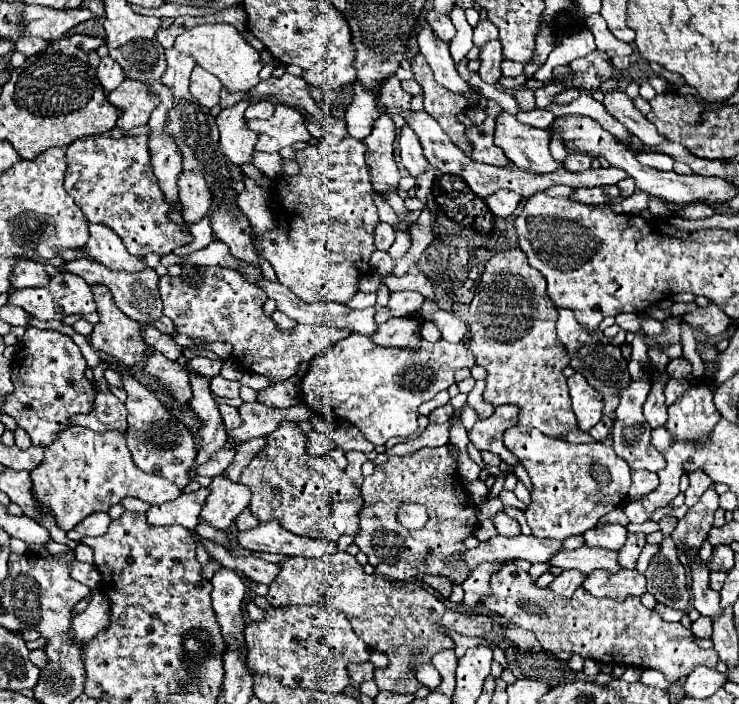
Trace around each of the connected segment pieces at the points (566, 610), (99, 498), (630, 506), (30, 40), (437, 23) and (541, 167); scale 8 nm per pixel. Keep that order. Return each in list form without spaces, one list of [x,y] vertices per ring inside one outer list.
[[[505,563],[503,569],[491,575],[491,589],[493,593],[483,599],[483,605],[511,623],[529,629],[545,651],[563,661],[571,655],[581,655],[583,659],[599,663],[657,669],[667,681],[685,677],[697,665],[715,669],[719,663],[715,649],[701,649],[687,627],[663,621],[653,609],[647,609],[639,597],[627,597],[625,601],[611,597],[597,599],[583,587],[569,599],[555,597],[549,589],[535,587],[535,581],[531,581],[527,571],[519,569],[515,563]]]
[[[81,425],[61,431],[57,439],[47,445],[43,461],[31,471],[31,491],[39,513],[53,515],[59,529],[71,531],[87,515],[97,509],[109,509],[123,497],[137,497],[151,505],[177,499],[181,489],[173,481],[149,475],[133,463],[125,435],[127,433],[121,429],[97,433]]]
[[[629,501],[623,511],[625,511],[625,515],[629,517],[631,523],[643,523],[643,521],[647,521],[647,513],[645,513],[641,501]]]
[[[19,37],[19,41],[17,41],[17,51],[25,53],[25,55],[29,55],[29,57],[45,51],[47,47],[49,47],[49,41],[37,39],[37,37]]]
[[[429,11],[427,23],[431,25],[433,33],[435,33],[441,41],[445,41],[445,43],[449,43],[449,41],[455,37],[455,33],[457,33],[457,29],[455,29],[455,25],[451,23],[449,15],[443,15],[443,13],[437,13],[437,11]]]
[[[499,111],[495,121],[495,145],[505,151],[513,165],[535,173],[549,173],[563,167],[549,153],[551,135],[547,129],[525,125],[507,111]]]

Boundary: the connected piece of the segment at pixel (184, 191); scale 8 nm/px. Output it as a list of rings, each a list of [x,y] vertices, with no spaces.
[[[199,173],[179,175],[179,193],[183,197],[183,217],[187,223],[197,223],[211,207],[211,191]]]

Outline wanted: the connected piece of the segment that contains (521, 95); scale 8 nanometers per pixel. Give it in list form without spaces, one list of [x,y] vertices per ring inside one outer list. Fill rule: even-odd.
[[[519,89],[515,93],[515,101],[521,107],[521,111],[533,111],[535,109],[535,97],[531,89]]]

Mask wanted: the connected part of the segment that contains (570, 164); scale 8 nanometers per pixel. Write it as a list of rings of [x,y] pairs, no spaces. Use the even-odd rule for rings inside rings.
[[[569,153],[567,159],[565,159],[565,167],[569,171],[585,171],[585,169],[591,167],[591,161],[593,161],[591,155],[585,155],[585,153]]]

